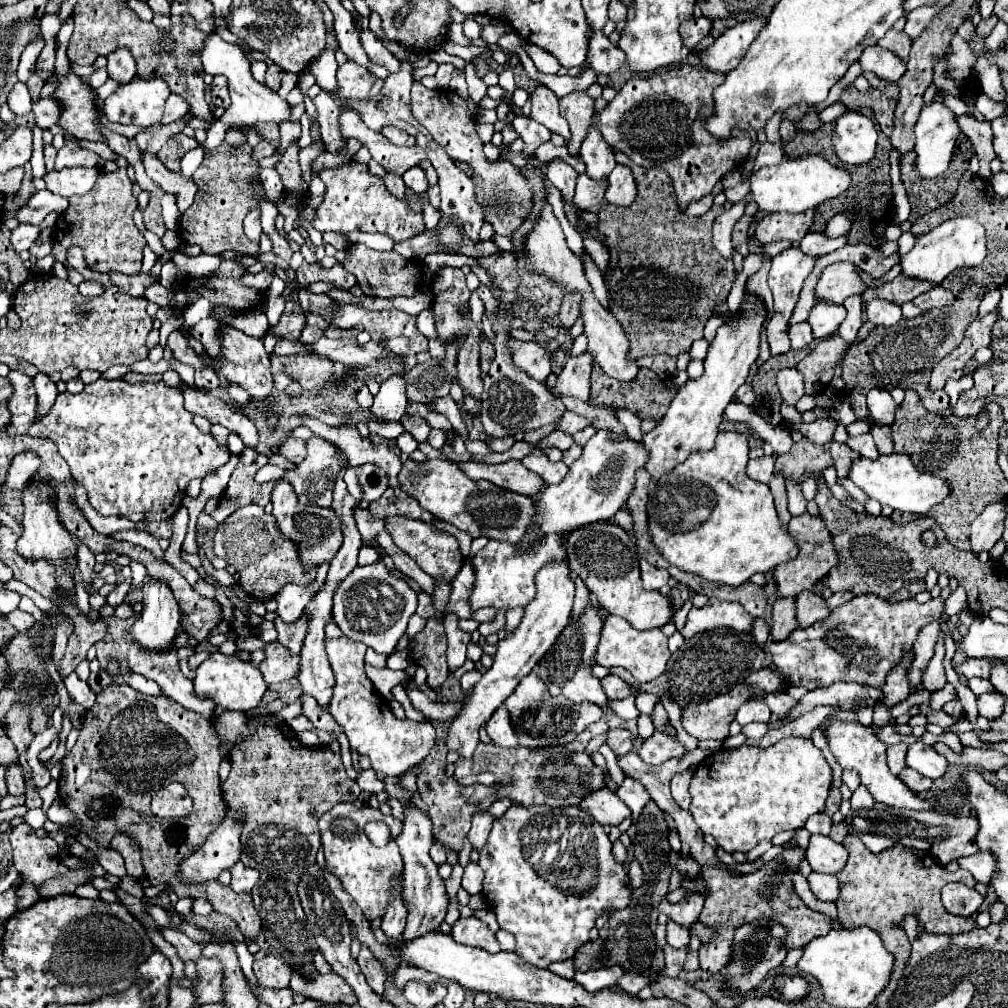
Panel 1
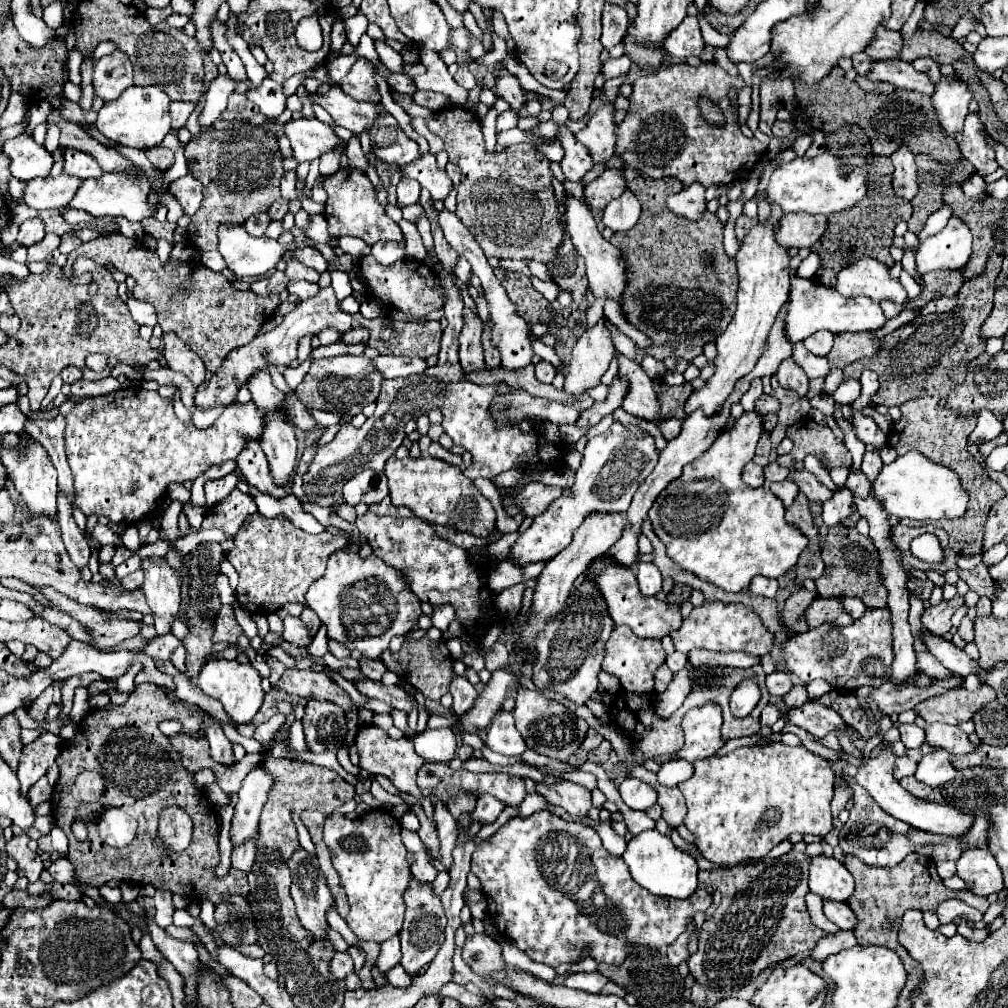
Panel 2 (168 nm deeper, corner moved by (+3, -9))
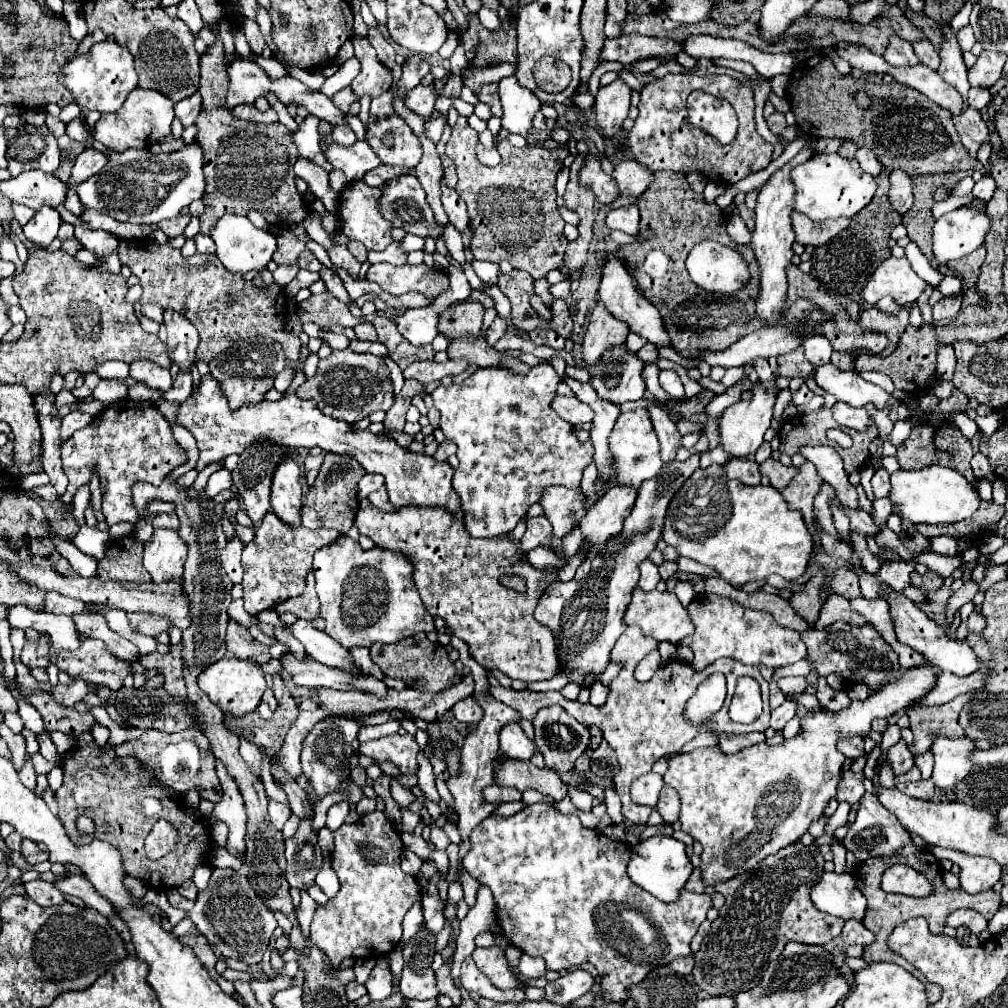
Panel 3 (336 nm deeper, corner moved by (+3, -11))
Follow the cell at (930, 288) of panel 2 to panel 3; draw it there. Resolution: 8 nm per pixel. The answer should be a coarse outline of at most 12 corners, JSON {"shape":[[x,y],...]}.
{"shape":[[985,245],[971,255],[949,261],[971,287],[977,283],[979,269],[985,261]]}

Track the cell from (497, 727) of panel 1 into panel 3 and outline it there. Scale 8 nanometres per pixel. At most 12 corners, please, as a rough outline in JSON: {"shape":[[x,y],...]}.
{"shape":[[519,723],[501,729],[501,751],[529,761],[537,747]]}

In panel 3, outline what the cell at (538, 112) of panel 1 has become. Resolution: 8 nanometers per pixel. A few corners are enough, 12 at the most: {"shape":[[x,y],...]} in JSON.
{"shape":[[587,155],[579,183],[591,187],[597,201],[611,205],[617,183],[601,169],[597,155]]}

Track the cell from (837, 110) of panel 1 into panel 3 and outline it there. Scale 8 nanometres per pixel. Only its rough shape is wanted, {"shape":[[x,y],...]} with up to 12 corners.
{"shape":[[803,147],[759,191],[753,251],[761,269],[757,317],[787,303],[795,233],[791,169]]}

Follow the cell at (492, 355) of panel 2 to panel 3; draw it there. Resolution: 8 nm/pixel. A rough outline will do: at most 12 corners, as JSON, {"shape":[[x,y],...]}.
{"shape":[[495,317],[487,329],[487,343],[495,345],[507,331],[507,321]]}

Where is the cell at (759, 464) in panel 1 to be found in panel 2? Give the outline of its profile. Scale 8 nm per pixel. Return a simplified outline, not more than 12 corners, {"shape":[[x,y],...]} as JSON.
{"shape":[[749,461],[743,469],[743,481],[749,487],[763,485],[763,467]]}

